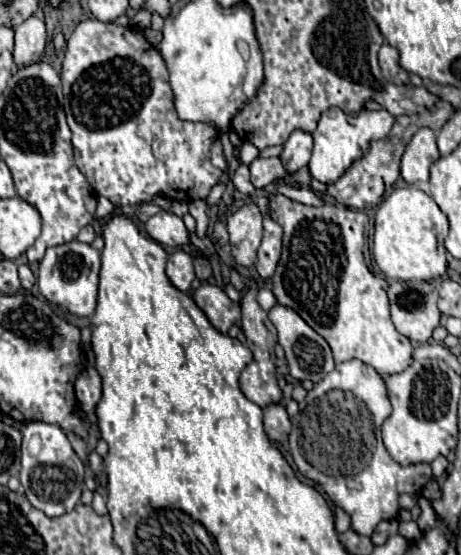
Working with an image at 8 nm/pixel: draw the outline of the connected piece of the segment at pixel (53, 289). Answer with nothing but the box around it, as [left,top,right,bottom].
[39,241,101,317]

